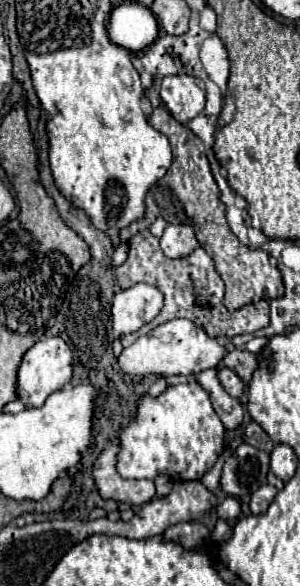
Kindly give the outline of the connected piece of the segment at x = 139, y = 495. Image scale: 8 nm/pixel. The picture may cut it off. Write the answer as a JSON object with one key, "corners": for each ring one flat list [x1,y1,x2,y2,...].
{"corners":[[118,442,106,446,94,462,92,478,102,498,112,498,116,502,126,502,130,506,142,506,156,496,152,480,124,480,116,472,118,462]]}

